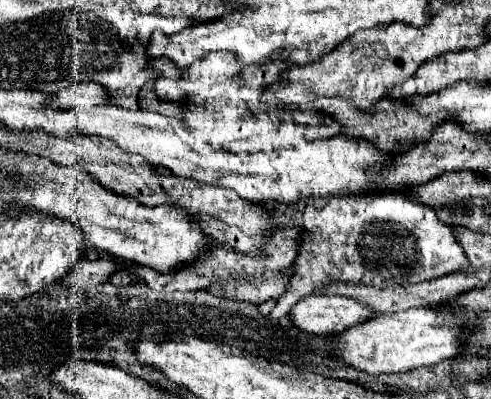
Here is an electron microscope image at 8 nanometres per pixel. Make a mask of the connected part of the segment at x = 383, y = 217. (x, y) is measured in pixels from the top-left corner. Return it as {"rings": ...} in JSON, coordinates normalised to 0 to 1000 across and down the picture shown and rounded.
{"rings":[[[817,489],[629,499],[617,529],[617,574],[617,604],[601,649],[605,674],[593,694],[593,734],[564,754],[564,769],[548,789],[552,799],[585,789],[593,764],[617,739],[637,739],[666,704],[792,724],[878,704],[955,669],[923,579],[898,549],[890,554],[890,534]]]}

